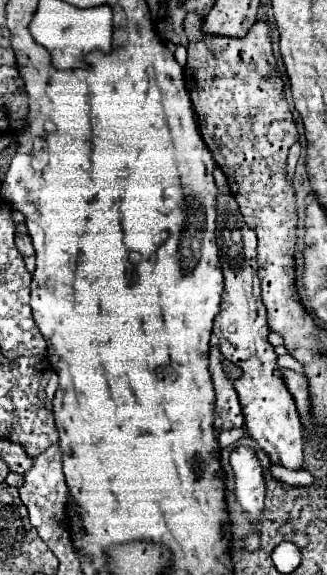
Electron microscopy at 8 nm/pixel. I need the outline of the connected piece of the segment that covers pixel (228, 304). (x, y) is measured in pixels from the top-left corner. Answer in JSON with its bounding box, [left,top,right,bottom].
[214,205,302,469]

